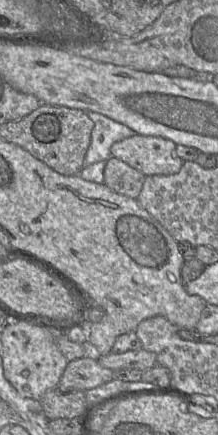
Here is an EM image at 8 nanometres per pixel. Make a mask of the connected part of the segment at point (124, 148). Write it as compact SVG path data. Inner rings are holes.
M135 134L115 142L110 152L112 157L145 176L173 175L180 171L184 163L176 153L176 145L162 137Z

